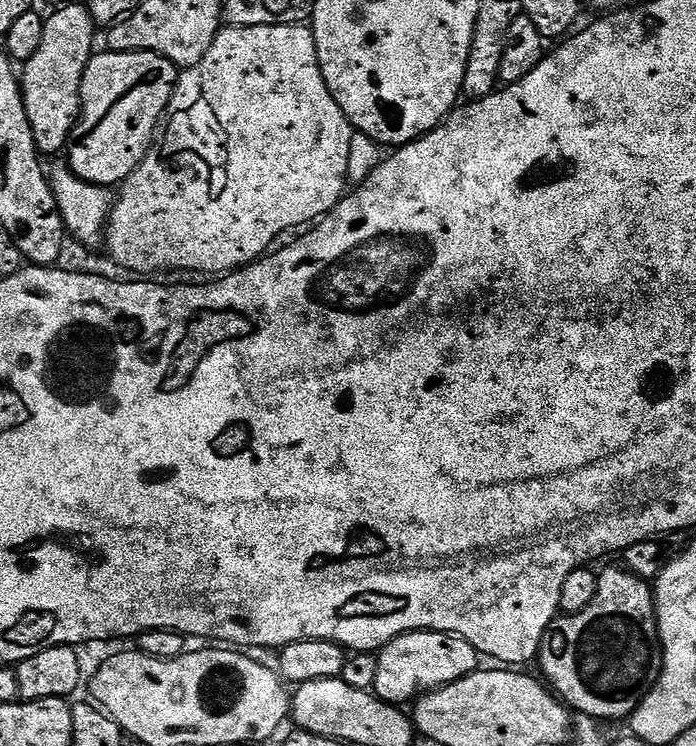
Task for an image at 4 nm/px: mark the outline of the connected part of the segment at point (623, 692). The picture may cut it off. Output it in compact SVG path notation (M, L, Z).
M623 566L601 571L596 581L598 590L586 610L557 615L545 630L538 665L551 691L569 709L577 708L579 715L605 722L631 717L658 682L664 651L660 649L653 585Z

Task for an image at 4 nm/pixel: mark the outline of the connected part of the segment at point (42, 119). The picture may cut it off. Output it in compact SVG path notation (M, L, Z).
M87 3L68 4L45 19L42 42L34 58L23 61L22 91L26 118L30 118L30 130L34 130L34 142L41 157L63 153L68 147L68 139L80 116L80 87L84 71L94 55L92 39L96 32L98 26L88 13Z

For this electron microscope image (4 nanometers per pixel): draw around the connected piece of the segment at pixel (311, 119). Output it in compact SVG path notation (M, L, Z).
M307 23L249 28L221 27L220 33L214 38L214 46L206 50L206 58L202 58L202 62L198 62L193 68L185 68L179 73L172 97L164 111L164 118L160 121L159 131L152 141L146 158L142 158L134 174L130 174L127 180L119 185L118 195L112 205L112 212L108 215L102 237L103 247L108 247L109 258L118 267L129 268L132 272L227 274L236 271L237 268L245 268L246 265L261 259L283 232L288 232L291 228L303 229L305 226L315 225L320 217L334 208L339 200L344 199L346 195L344 184L349 183L346 165L350 158L350 138L353 131L352 123L348 121L346 114L342 114L338 102L334 102L322 78L318 50L311 27Z

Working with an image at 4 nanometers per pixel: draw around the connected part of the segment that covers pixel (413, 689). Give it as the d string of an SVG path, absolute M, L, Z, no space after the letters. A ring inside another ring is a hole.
M407 632L394 638L380 649L377 660L377 678L374 695L387 704L404 703L458 682L481 667L482 657L470 642L450 632Z

